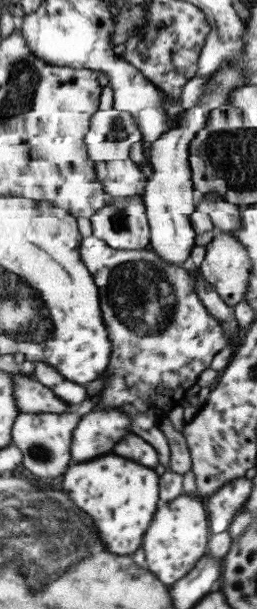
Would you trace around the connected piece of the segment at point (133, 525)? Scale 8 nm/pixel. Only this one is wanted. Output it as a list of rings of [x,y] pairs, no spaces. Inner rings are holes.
[[[107,455],[95,459],[95,463],[87,461],[69,467],[69,473],[65,473],[61,479],[65,479],[65,491],[73,495],[73,501],[93,519],[97,519],[97,527],[109,551],[127,555],[141,549],[143,537],[161,501],[157,471],[119,455]]]

